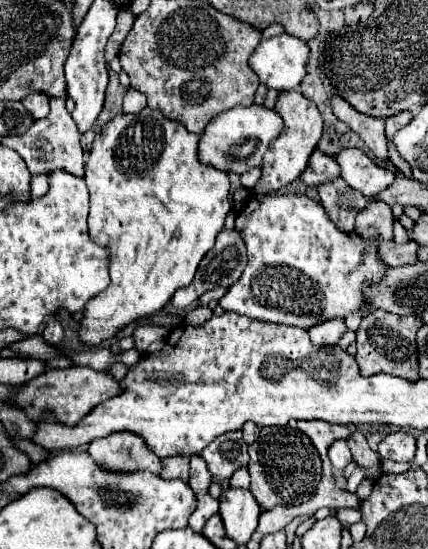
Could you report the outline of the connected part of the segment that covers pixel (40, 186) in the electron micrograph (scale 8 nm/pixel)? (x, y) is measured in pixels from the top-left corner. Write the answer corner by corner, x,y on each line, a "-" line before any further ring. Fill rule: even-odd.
39,175
39,177
33,177
31,179
31,197
41,197
41,195
45,195
47,193
47,185
49,185
49,181
47,181
47,175

